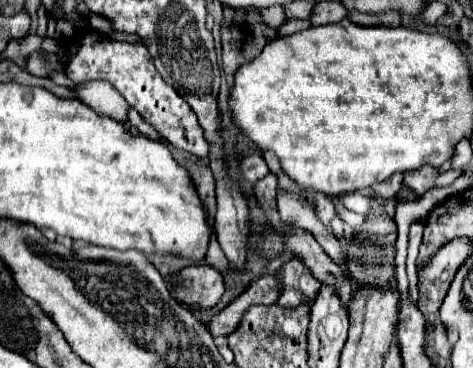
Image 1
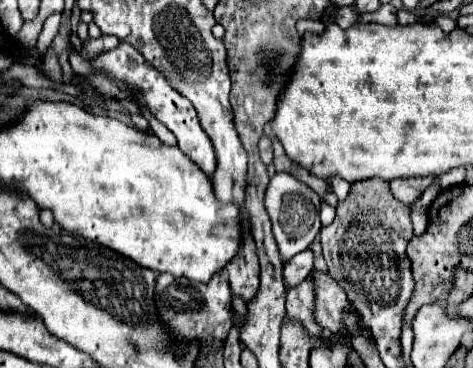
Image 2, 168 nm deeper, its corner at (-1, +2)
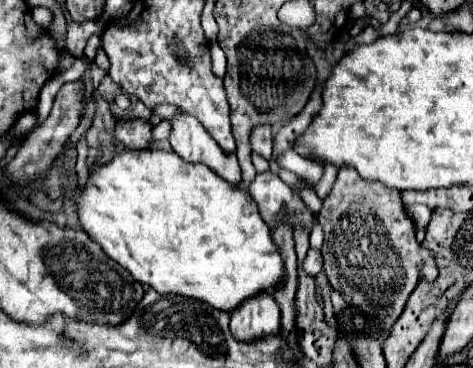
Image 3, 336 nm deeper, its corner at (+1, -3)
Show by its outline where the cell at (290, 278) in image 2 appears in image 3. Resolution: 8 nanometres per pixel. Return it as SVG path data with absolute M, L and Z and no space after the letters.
M310 248L308 254L306 254L306 258L302 260L302 268L304 268L306 274L310 274L310 276L318 274L318 272L322 270L322 256L320 256L320 252Z

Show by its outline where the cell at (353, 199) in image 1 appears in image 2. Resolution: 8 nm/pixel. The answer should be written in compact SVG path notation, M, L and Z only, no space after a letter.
M330 177L330 179L326 179L326 183L328 183L328 185L330 185L330 189L336 193L336 197L338 197L338 199L344 199L344 197L348 195L350 183L348 183L348 181L344 181L342 177Z

